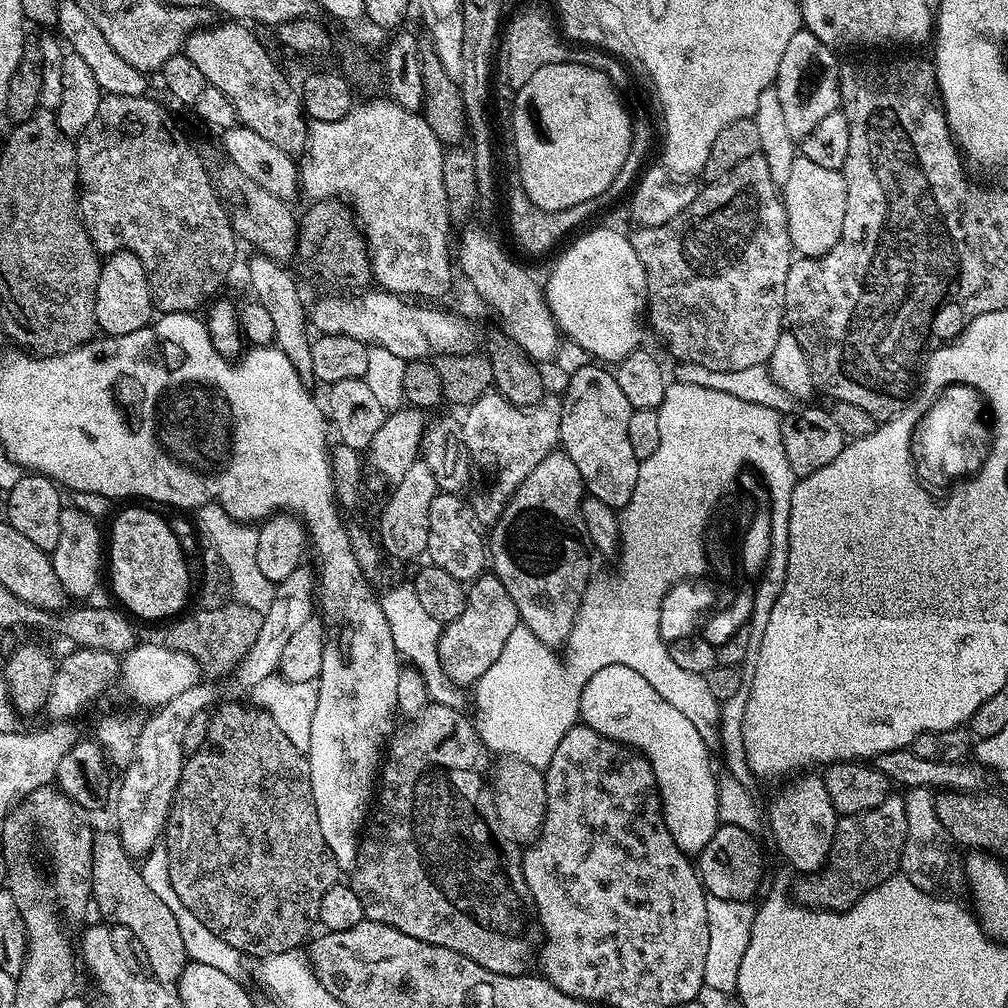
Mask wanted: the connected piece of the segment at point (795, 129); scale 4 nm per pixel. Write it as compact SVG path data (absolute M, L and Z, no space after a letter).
M801 30L790 38L786 54L778 66L774 87L778 102L782 102L782 111L786 118L786 130L794 138L803 138L826 118L826 114L840 108L840 64L828 60L833 49L824 44L813 32Z

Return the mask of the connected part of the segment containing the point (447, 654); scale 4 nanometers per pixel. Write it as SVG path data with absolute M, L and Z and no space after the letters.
M486 572L478 576L467 589L468 602L462 614L454 622L445 625L438 642L438 656L443 672L448 680L453 681L461 688L475 685L482 674L494 664L506 644L510 634L520 624L520 615L517 606L506 586L502 585L495 573Z

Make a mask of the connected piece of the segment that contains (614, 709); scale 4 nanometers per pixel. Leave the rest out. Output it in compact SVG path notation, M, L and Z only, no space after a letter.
M606 666L598 670L588 681L580 692L580 714L579 719L590 730L602 734L611 740L617 740L620 744L627 744L629 748L636 749L650 762L654 770L656 788L660 791L660 803L664 806L664 821L674 838L676 845L683 852L699 854L706 842L714 838L716 829L720 827L719 818L719 790L717 788L718 773L712 769L712 756L709 744L704 741L702 734L694 730L688 719L682 714L682 710L674 710L666 698L662 698L638 674L636 670L630 670L630 666Z

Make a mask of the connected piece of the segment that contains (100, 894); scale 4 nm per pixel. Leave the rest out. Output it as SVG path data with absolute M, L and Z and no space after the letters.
M109 830L102 834L97 833L93 837L91 903L94 905L95 911L97 908L105 916L101 916L105 921L118 926L127 926L141 940L142 946L146 950L147 971L153 980L172 986L184 975L184 968L190 961L186 942L182 942L182 934L178 930L178 921L174 919L173 912L162 902L162 898L158 898L158 894L154 894L154 890L150 890L150 886L146 886L143 871L138 869L137 861L124 849L120 841L120 834L115 830Z

